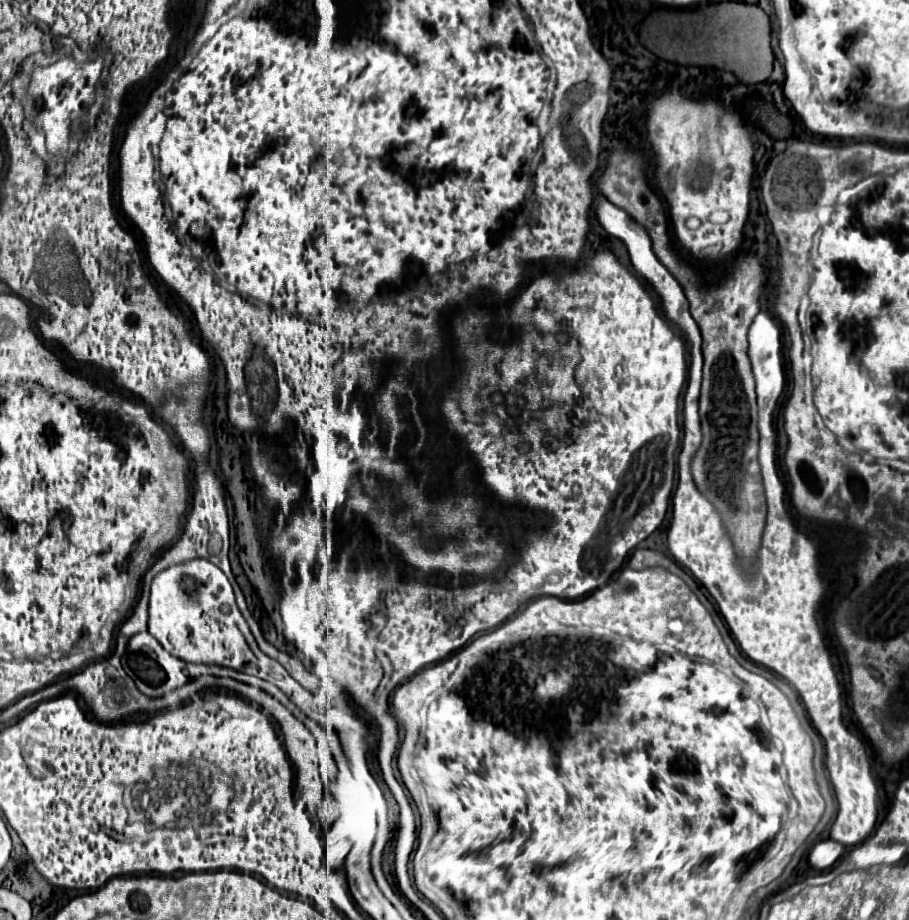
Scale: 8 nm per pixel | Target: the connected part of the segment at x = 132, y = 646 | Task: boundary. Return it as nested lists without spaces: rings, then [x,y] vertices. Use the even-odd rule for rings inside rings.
[[[150,632],[130,636],[122,662],[140,692],[158,692],[158,680],[166,680],[166,670],[188,670],[188,664],[168,654]]]

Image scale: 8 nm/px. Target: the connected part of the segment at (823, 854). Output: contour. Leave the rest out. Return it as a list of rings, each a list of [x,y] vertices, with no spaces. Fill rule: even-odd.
[[[828,838],[828,840],[820,840],[812,846],[808,860],[810,860],[812,868],[828,870],[828,868],[832,868],[832,864],[836,864],[842,858],[842,854],[844,854],[844,846]]]

